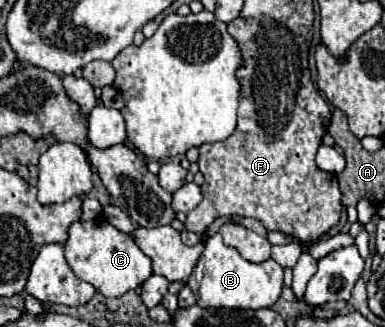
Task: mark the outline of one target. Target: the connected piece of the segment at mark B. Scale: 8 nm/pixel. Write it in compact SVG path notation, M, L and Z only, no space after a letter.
M213 234L201 254L205 260L203 280L195 290L197 304L201 308L239 308L239 310L259 310L269 308L277 302L283 290L283 268L275 260L265 260L253 264L245 260L233 246L223 244L221 234Z

